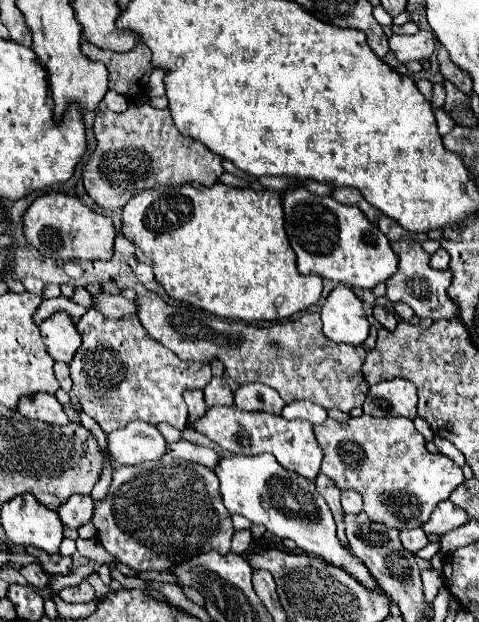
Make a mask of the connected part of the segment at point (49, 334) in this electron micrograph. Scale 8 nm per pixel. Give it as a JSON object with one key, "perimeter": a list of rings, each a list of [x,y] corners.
{"perimeter":[[[55,313],[47,321],[43,321],[41,339],[47,353],[55,361],[63,361],[63,363],[69,363],[81,345],[81,335],[77,333],[67,313]]]}

